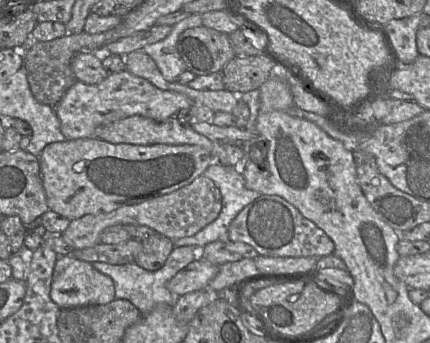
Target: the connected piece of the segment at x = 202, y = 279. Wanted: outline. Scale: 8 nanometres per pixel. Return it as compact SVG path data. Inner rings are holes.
M196 259L176 273L167 283L167 288L177 297L207 289L218 271L219 266L203 259Z

